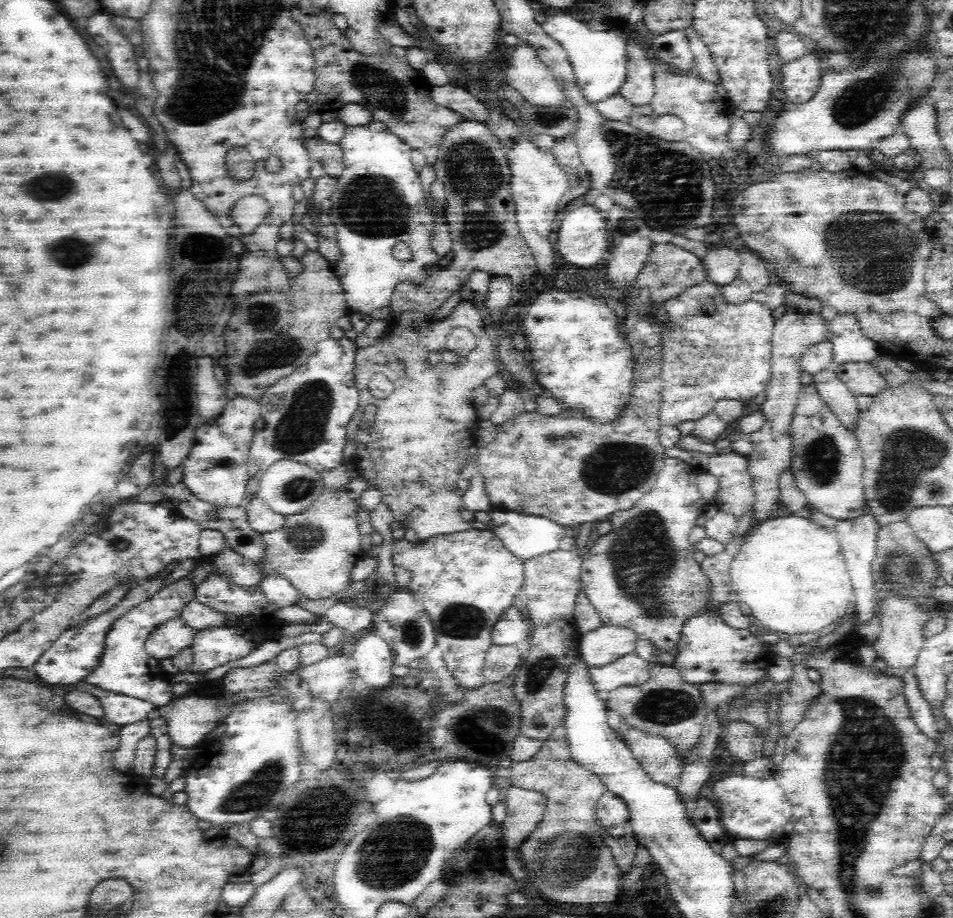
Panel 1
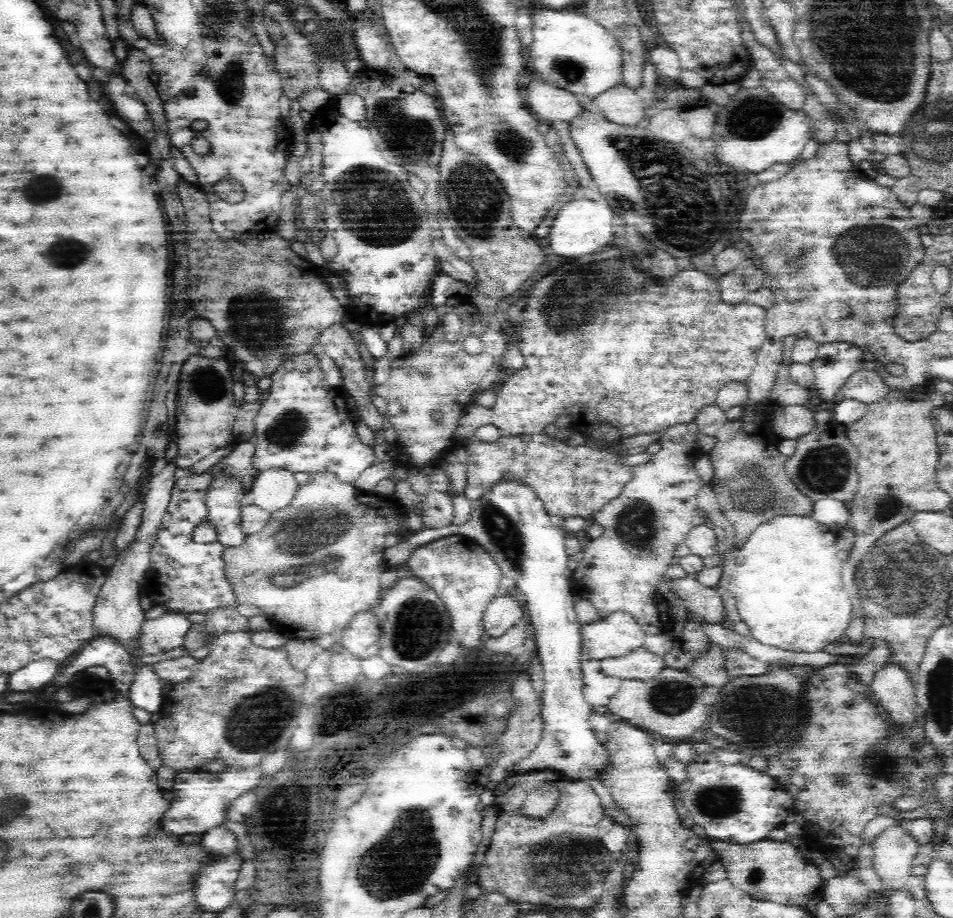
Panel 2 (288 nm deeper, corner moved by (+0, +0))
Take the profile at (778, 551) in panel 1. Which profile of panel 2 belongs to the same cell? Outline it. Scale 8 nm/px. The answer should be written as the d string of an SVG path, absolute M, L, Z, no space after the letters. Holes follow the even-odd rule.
M776 516L756 528L744 548L734 550L736 564L730 576L730 594L736 600L738 614L750 626L750 636L766 646L790 652L820 652L846 634L852 618L852 598L842 588L842 570L848 554L838 550L838 532L816 522L812 516ZM812 572L820 578L812 578Z

